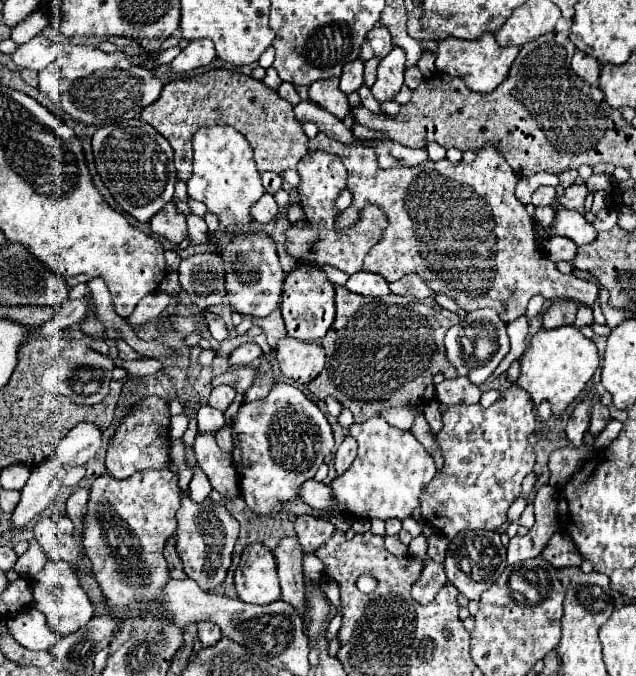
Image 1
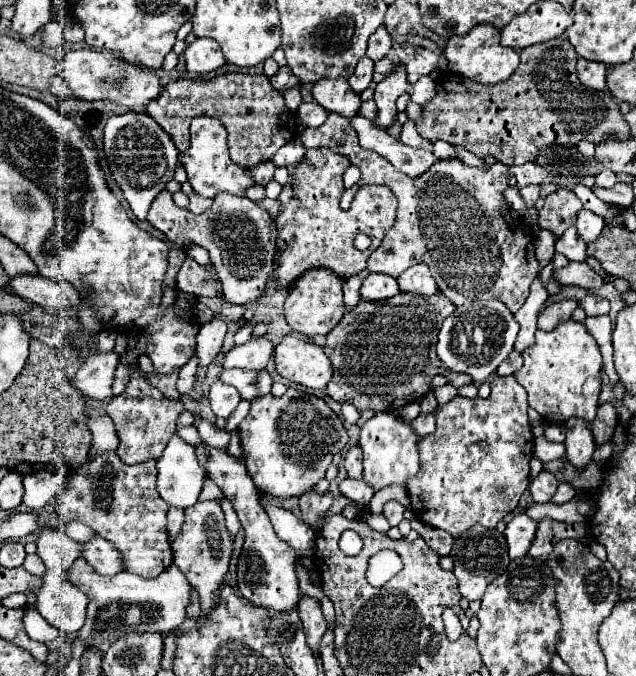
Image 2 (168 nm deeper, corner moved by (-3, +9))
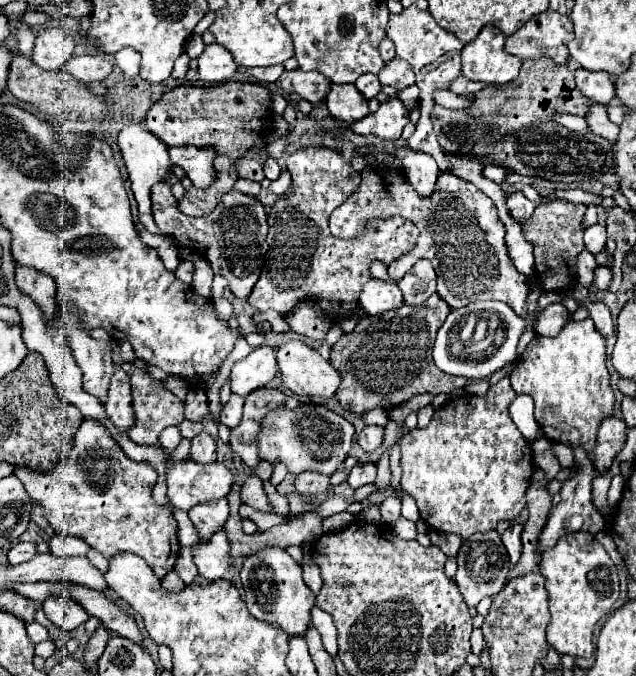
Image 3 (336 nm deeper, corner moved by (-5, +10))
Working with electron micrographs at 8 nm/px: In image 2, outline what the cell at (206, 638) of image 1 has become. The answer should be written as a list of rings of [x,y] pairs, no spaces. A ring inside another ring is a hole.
[[[195,503],[189,509],[185,509],[183,529],[179,537],[173,541],[173,563],[197,589],[203,615],[209,615],[219,603],[219,589],[227,575],[231,553],[233,553],[233,539],[225,527],[225,517],[219,503]]]

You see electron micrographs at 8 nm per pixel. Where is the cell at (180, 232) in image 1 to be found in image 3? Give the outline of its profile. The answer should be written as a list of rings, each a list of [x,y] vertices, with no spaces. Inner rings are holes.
[[[159,182],[151,188],[151,200],[153,218],[159,230],[175,242],[181,242],[185,246],[191,244],[195,250],[199,250],[213,266],[213,272],[227,278],[231,292],[237,298],[247,298],[251,288],[255,286],[255,280],[259,280],[267,252],[267,214],[263,204],[255,196],[231,190],[221,198],[211,214],[203,218],[189,218],[177,208],[177,200],[171,194],[171,186],[167,182]]]

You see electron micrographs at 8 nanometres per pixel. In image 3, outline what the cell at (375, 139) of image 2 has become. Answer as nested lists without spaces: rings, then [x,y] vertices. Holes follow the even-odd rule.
[[[399,148],[395,156],[405,164],[405,176],[409,184],[415,188],[419,196],[431,196],[437,184],[437,178],[441,174],[437,162],[423,154],[423,152],[413,152],[409,148]]]

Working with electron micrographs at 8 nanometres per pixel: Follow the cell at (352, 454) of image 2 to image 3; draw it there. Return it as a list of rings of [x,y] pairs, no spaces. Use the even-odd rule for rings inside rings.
[[[367,462],[367,464],[357,464],[357,466],[351,470],[347,482],[349,482],[351,488],[361,488],[361,486],[365,486],[365,484],[375,482],[375,476],[377,476],[375,464],[371,464],[371,462]]]

